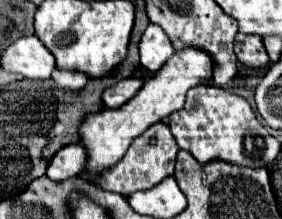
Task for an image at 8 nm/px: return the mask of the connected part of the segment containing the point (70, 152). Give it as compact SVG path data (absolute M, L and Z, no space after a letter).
M65 145L63 149L57 151L57 155L51 159L47 177L55 181L63 181L69 177L79 175L87 165L87 149L79 145Z

